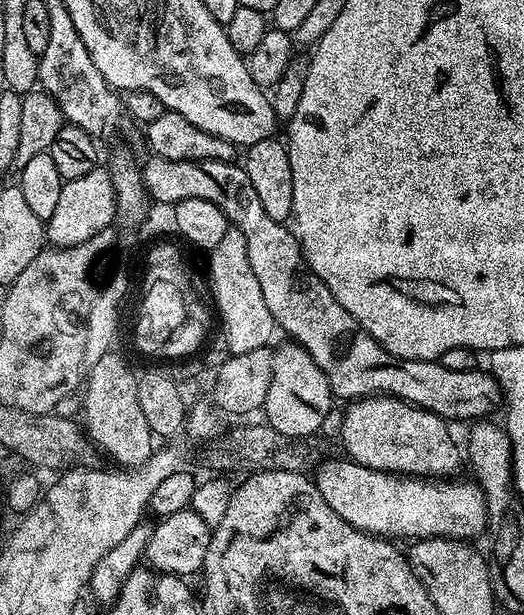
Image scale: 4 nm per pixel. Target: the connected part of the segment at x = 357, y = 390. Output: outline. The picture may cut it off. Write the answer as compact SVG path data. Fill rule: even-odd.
M155 156L149 159L143 164L142 173L147 197L153 203L210 200L210 204L218 204L229 227L246 236L246 256L250 256L250 268L254 268L254 277L262 287L270 316L274 316L277 327L285 330L291 341L310 352L310 360L322 368L337 399L401 398L411 406L434 412L449 423L472 424L487 419L491 410L501 409L504 391L491 373L477 369L454 372L438 360L406 360L386 352L386 348L382 348L382 344L378 344L378 340L374 340L374 336L370 336L370 332L366 332L362 324L334 300L334 292L330 292L306 264L295 233L285 223L266 216L243 165L235 161L166 160Z

